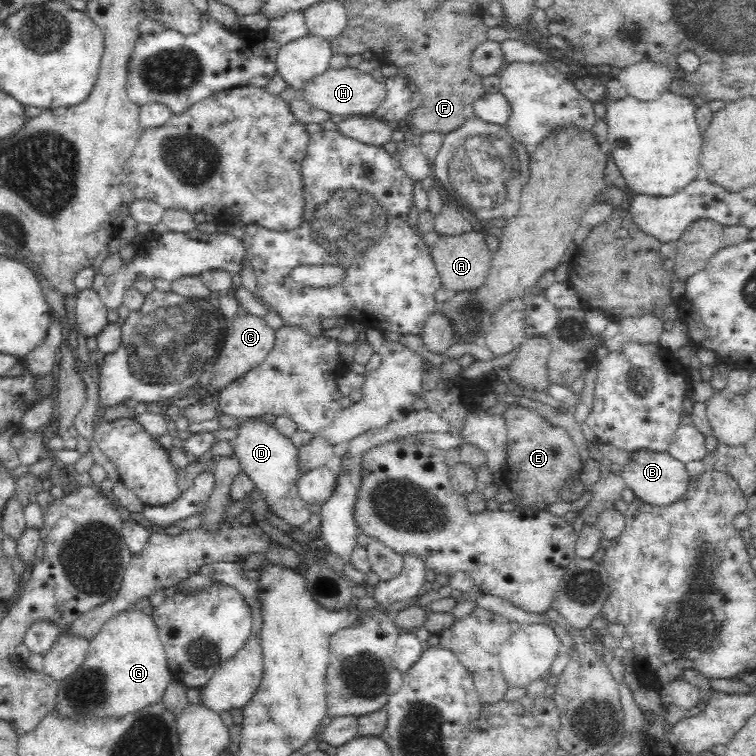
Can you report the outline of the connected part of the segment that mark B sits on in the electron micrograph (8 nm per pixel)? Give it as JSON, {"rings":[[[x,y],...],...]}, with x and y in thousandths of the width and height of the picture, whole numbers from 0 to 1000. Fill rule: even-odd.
{"rings":[[[854,594],[835,599],[833,611],[823,619],[821,632],[827,644],[839,651],[840,659],[862,669],[884,669],[902,657],[913,640],[913,630],[903,611],[894,608],[881,598],[865,598]]]}

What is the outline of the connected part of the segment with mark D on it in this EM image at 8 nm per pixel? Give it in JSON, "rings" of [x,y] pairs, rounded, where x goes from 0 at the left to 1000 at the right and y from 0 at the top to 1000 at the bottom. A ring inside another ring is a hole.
{"rings":[[[325,556],[315,567],[313,578],[307,583],[308,598],[317,607],[319,624],[325,627],[347,656],[353,675],[372,685],[378,693],[398,697],[410,685],[410,672],[394,655],[393,634],[397,618],[392,590],[380,577],[373,577],[360,561]]]}

